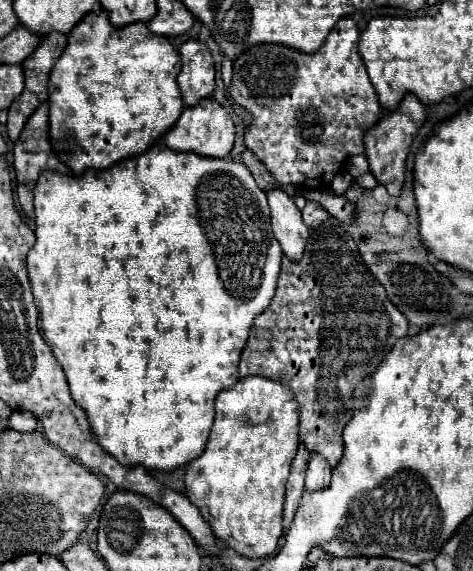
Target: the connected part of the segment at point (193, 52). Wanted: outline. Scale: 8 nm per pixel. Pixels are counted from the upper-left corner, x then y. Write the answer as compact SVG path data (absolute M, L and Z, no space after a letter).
M194 39L186 41L178 53L182 59L182 71L176 77L178 89L184 103L194 107L214 91L214 61L210 49Z

